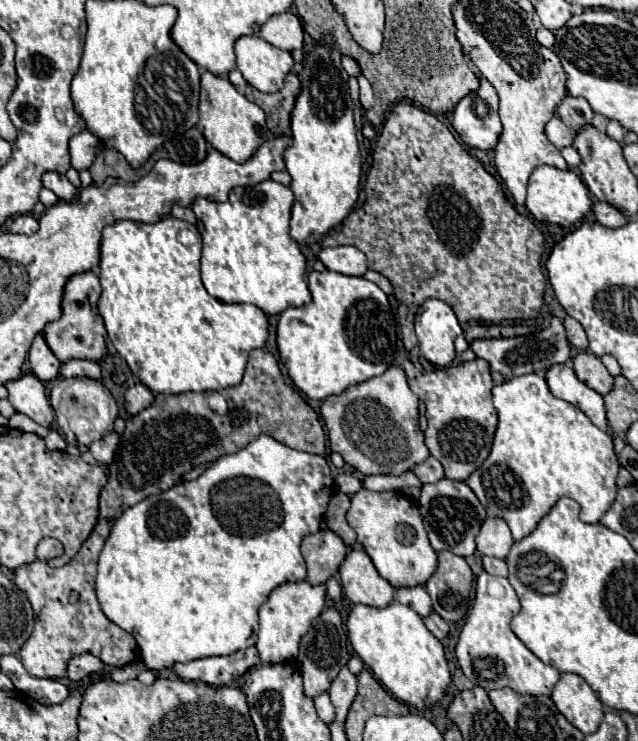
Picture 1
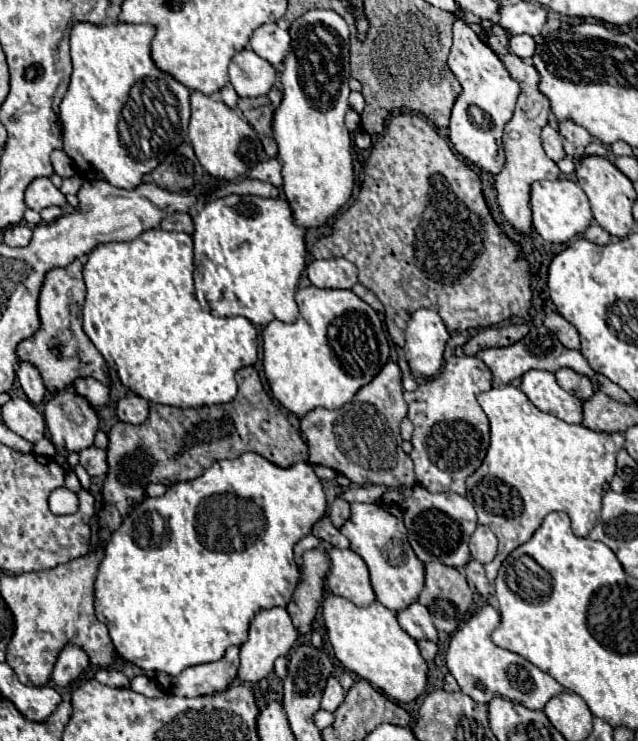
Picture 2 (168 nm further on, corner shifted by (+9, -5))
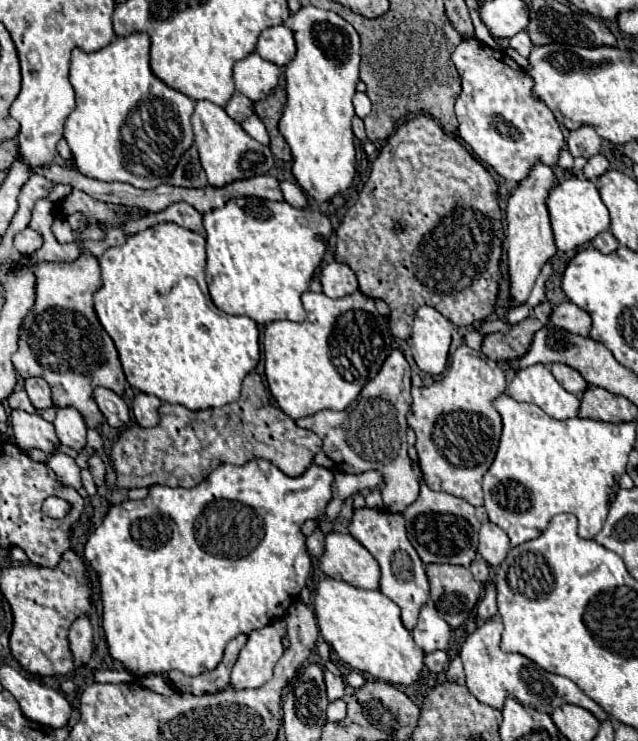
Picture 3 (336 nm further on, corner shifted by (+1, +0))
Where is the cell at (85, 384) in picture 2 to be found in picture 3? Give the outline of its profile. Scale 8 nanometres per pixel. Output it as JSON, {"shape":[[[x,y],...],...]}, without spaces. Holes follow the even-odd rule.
{"shape":[[[95,387],[93,399],[111,427],[123,429],[129,425],[129,409],[127,409],[125,401],[115,391],[111,391],[107,387]]]}

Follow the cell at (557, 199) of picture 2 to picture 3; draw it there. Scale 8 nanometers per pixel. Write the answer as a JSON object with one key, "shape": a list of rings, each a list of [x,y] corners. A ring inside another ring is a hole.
{"shape":[[[565,179],[547,197],[547,209],[551,215],[551,227],[555,235],[555,245],[559,251],[571,251],[589,243],[597,233],[609,229],[609,211],[603,205],[599,191],[589,179]]]}

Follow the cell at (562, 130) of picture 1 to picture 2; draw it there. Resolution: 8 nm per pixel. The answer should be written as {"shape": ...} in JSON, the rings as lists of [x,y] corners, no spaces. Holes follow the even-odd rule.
{"shape":[[[547,124],[547,126],[543,128],[541,138],[543,138],[545,154],[547,154],[551,160],[557,162],[557,160],[565,158],[565,150],[563,150],[563,146],[561,146],[561,136],[559,136],[559,132],[557,132],[551,124]]]}

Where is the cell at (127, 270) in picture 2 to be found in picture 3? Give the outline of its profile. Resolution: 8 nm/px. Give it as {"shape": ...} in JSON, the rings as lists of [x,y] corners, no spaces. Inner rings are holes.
{"shape":[[[159,223],[99,257],[103,285],[93,295],[95,313],[117,347],[131,387],[193,411],[237,401],[243,377],[261,359],[257,323],[251,317],[227,315],[213,304],[205,279],[206,258],[203,235],[175,223]]]}

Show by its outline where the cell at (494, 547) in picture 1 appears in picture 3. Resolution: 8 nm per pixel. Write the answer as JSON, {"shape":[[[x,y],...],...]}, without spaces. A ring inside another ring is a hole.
{"shape":[[[485,521],[479,531],[479,555],[489,563],[489,565],[501,565],[501,561],[509,553],[509,537],[493,525],[491,521]]]}

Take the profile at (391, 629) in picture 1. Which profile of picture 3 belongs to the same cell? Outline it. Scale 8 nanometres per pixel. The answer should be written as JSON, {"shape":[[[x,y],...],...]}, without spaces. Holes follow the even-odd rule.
{"shape":[[[323,579],[317,585],[315,617],[323,639],[333,647],[341,661],[353,669],[373,675],[393,685],[413,685],[425,667],[423,649],[417,647],[411,633],[401,623],[401,609],[381,591],[365,591],[345,581]]]}

